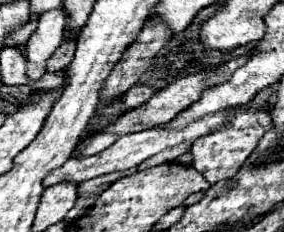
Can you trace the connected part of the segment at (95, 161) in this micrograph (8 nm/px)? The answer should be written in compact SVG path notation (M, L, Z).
M228 111L212 113L212 115L192 123L190 127L186 127L182 131L176 131L176 129L160 125L156 129L146 129L146 131L140 131L140 133L124 135L114 145L110 145L108 149L104 149L98 155L92 155L92 157L70 157L62 167L58 167L52 173L48 173L44 177L44 181L42 181L42 185L44 187L52 187L52 185L58 185L58 183L82 183L82 181L88 181L88 179L94 179L94 177L100 177L100 175L106 175L106 173L112 173L112 171L126 171L126 169L138 167L142 161L146 161L148 157L168 149L168 147L174 147L174 145L184 143L184 141L196 141L204 133L210 133L212 129L220 129L220 125L224 125L226 119L228 119Z

